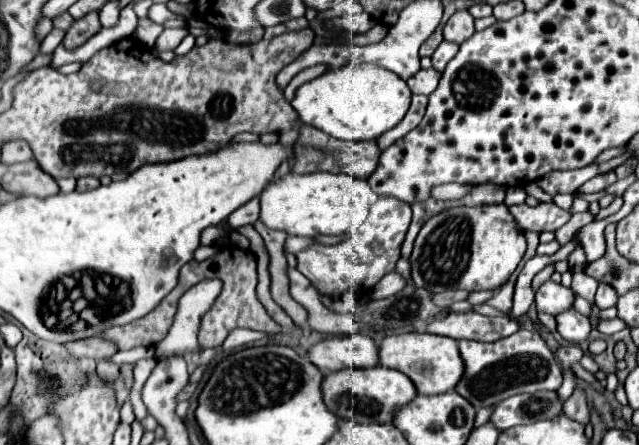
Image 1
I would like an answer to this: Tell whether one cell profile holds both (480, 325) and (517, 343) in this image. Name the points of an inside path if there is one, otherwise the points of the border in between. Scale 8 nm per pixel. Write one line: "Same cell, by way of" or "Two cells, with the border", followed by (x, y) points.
Two cells, with the border (457, 341), (466, 339), (492, 343), (512, 336), (512, 334), (521, 329)

